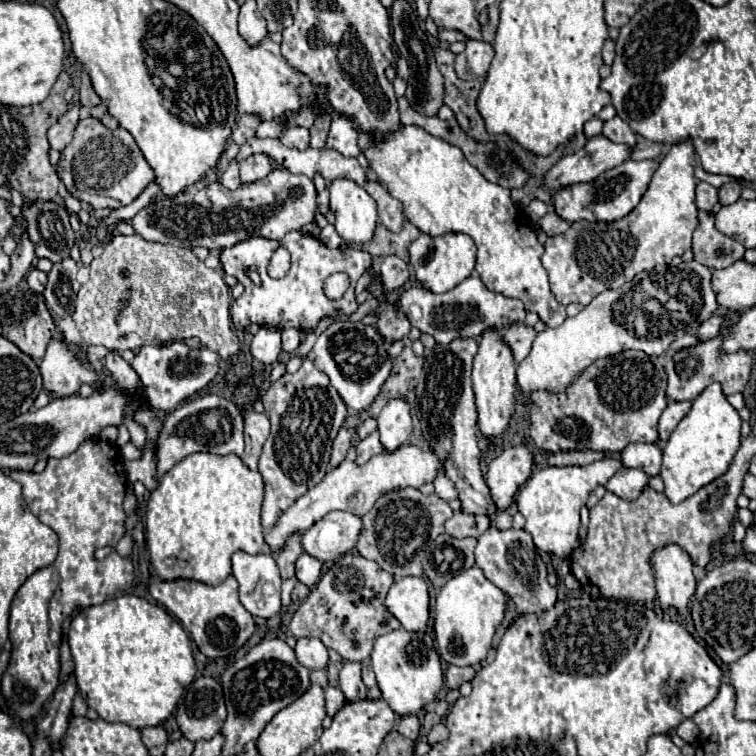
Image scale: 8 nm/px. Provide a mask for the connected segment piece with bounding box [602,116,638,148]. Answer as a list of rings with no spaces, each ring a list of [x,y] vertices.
[[[614,116],[612,120],[604,122],[604,132],[602,132],[608,140],[616,142],[616,144],[630,144],[630,148],[636,148],[638,138],[636,134],[630,130],[630,126],[626,122],[622,122],[618,116]]]

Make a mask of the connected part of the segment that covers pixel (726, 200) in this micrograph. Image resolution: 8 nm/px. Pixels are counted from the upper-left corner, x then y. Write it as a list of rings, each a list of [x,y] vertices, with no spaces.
[[[732,180],[728,184],[722,184],[722,188],[718,190],[718,194],[720,194],[720,204],[722,206],[730,206],[730,204],[734,204],[740,198],[742,186],[736,180]]]

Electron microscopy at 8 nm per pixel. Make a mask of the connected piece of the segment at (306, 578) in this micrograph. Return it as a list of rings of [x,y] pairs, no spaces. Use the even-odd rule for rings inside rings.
[[[302,554],[296,560],[296,578],[298,578],[298,582],[302,582],[306,586],[314,586],[320,580],[320,568],[322,568],[322,564],[316,558],[312,558],[308,554]]]

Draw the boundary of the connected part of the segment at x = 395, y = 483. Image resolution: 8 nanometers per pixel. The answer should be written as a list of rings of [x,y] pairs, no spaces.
[[[410,444],[398,448],[396,452],[382,452],[378,456],[372,456],[364,466],[356,466],[354,460],[356,460],[356,448],[352,445],[344,462],[338,468],[332,468],[322,478],[320,484],[310,488],[310,492],[300,496],[286,512],[282,512],[276,526],[272,530],[268,530],[264,536],[270,552],[282,550],[286,546],[286,540],[292,534],[304,534],[332,510],[350,512],[350,514],[362,518],[380,496],[400,490],[400,488],[406,488],[406,486],[420,488],[424,482],[432,482],[434,476],[440,472],[440,462],[432,452],[422,452],[420,448],[410,446]]]

